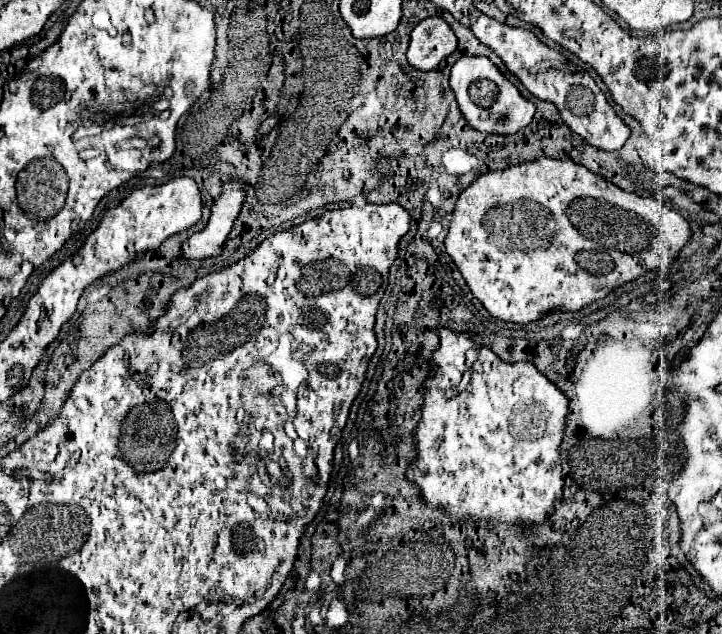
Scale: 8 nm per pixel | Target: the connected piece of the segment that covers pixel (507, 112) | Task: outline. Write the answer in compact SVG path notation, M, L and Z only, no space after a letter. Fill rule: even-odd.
M462 56L458 62L454 62L450 68L450 86L458 98L458 106L464 118L480 132L516 134L532 122L536 110L534 104L526 100L486 56Z

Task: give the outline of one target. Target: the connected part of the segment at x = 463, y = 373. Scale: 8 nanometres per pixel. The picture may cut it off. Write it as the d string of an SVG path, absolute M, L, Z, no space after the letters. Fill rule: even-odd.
M438 328L440 334L440 348L432 356L432 364L438 368L434 370L434 378L426 380L426 394L424 394L424 404L422 404L422 420L416 428L416 442L418 442L418 460L408 468L406 476L410 482L416 482L420 486L420 492L424 500L432 506L444 506L450 518L456 520L476 520L476 524L492 520L492 524L498 522L516 522L522 524L522 528L530 524L540 524L546 520L546 516L554 510L554 500L562 496L562 466L560 466L560 444L564 440L564 426L566 426L566 416L568 416L568 398L542 374L532 366L530 362L504 362L500 360L490 348L476 346L468 334L456 334L448 328ZM474 350L476 358L474 362L468 360L468 352Z

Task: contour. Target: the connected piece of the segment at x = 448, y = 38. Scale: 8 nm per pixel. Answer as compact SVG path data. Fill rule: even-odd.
M438 16L422 20L410 34L406 52L408 64L416 70L434 70L446 56L456 50L456 36L452 28Z

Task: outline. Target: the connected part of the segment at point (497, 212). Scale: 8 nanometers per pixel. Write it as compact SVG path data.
M538 158L478 176L460 194L444 244L472 294L494 318L528 324L554 310L582 310L654 268L668 272L690 238L688 220L662 200L624 192L600 174L570 160Z

